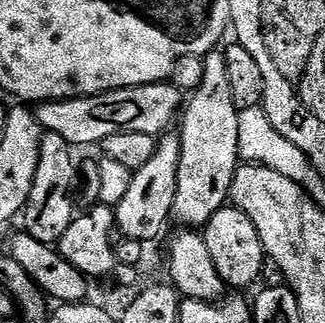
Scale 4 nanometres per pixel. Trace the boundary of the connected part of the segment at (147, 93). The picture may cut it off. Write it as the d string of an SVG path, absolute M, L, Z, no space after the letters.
M158 81L152 85L118 89L98 93L92 97L74 97L68 101L44 101L34 110L34 114L42 129L53 135L61 135L61 139L68 141L71 146L98 146L105 139L109 139L109 135L125 131L138 131L140 135L153 135L158 139L176 124L184 104L184 94L174 85Z

